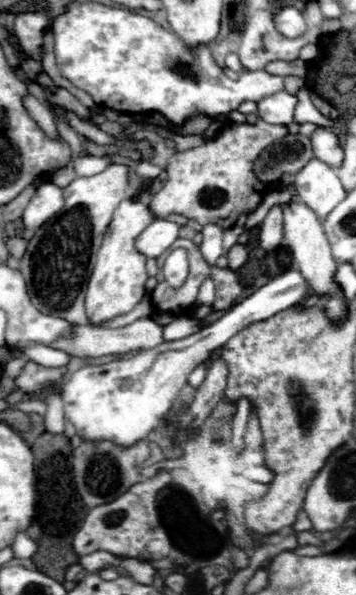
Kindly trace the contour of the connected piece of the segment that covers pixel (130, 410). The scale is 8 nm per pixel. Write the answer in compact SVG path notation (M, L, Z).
M289 269L273 277L267 285L259 287L251 297L239 301L219 321L189 337L165 341L153 349L143 349L141 353L125 355L103 365L81 367L61 389L65 419L71 421L77 435L87 441L113 441L121 447L145 441L153 429L161 427L181 387L187 383L189 373L197 365L205 363L213 351L223 347L225 341L239 333L243 327L269 319L271 315L301 303L307 293L309 285L305 285L301 273L297 269Z

